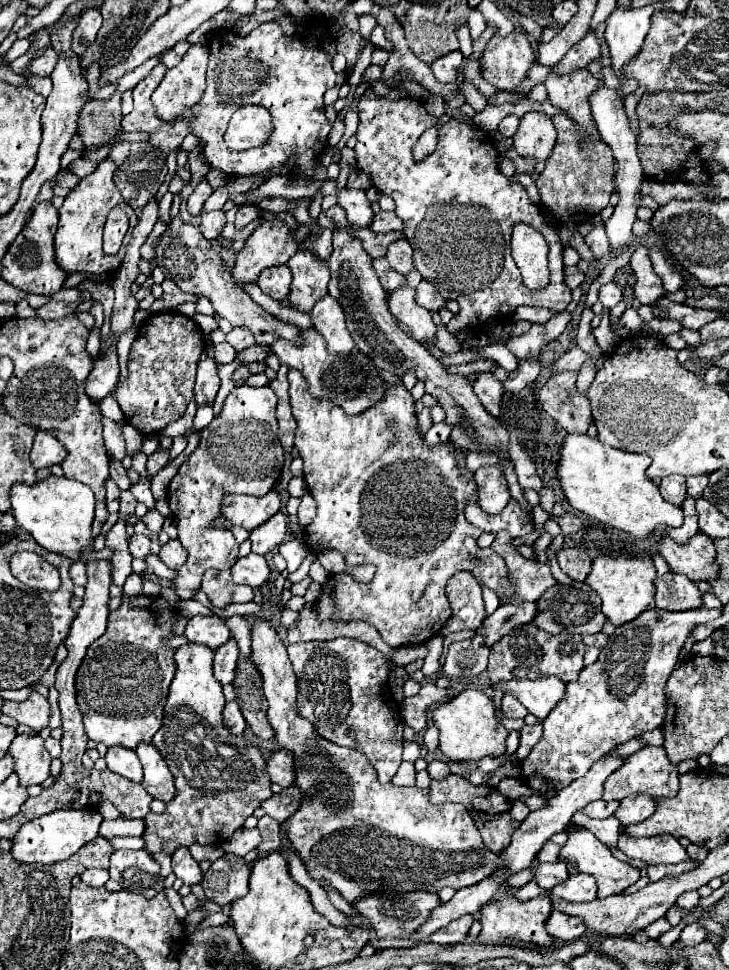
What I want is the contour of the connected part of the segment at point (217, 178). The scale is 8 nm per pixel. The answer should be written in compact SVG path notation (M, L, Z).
M210 170L206 176L206 180L211 185L211 187L216 190L220 187L224 187L229 180L229 176L226 174L217 171L217 170Z

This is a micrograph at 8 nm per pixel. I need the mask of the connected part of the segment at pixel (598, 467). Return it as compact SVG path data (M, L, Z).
M568 434L560 456L558 480L572 508L634 538L648 538L660 526L682 526L682 508L666 502L658 486L646 476L650 456L610 448L586 434Z

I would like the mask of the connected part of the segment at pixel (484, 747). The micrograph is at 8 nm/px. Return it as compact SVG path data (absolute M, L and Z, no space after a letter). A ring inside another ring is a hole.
M464 690L460 696L452 698L448 704L442 704L432 712L432 720L440 730L440 750L446 760L464 762L464 760L482 760L486 756L498 758L506 754L508 730L498 722L494 700L480 690Z

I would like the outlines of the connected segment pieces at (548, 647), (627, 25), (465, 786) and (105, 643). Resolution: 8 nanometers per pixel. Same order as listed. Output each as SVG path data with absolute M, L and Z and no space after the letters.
M534 624L518 626L510 630L510 634L502 636L490 648L490 664L488 678L492 684L512 678L542 678L542 676L558 676L562 682L574 682L584 668L584 642L580 634L546 634L544 630L536 630Z
M652 6L646 8L616 8L608 20L606 20L606 44L610 48L612 58L612 70L616 78L620 80L618 92L622 96L622 102L628 94L632 94L638 88L636 78L630 78L626 74L626 64L630 64L630 58L638 56L638 50L642 50L642 42L650 28L650 16L658 12L652 10Z
M450 774L446 776L444 780L434 780L430 784L430 802L434 804L446 804L446 802L458 802L458 804L464 804L468 814L474 818L474 824L478 826L484 842L488 844L488 848L492 848L494 852L496 850L502 850L510 844L510 838L512 838L512 832L520 826L520 822L516 822L512 816L510 816L510 808L512 808L512 802L502 796L498 792L498 788L492 788L492 786L474 786L470 784L464 776L458 776L458 774Z
M122 592L120 596L120 608L110 612L110 622L106 632L90 646L78 676L76 676L76 690L78 690L78 706L84 714L84 728L90 740L102 742L108 748L112 746L124 746L130 750L136 750L140 742L150 742L152 736L162 726L162 714L164 704L168 696L168 686L176 674L176 662L174 662L174 650L168 646L168 638L182 636L188 616L178 616L178 622L174 622L176 610L160 596L128 596Z

